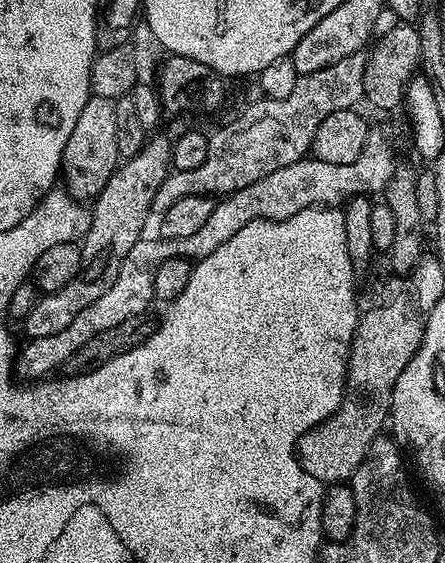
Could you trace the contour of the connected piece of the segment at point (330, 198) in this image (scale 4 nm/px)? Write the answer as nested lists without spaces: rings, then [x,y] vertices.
[[[370,129],[365,146],[359,156],[349,164],[330,164],[312,156],[295,160],[295,164],[287,164],[287,168],[279,168],[263,180],[255,180],[255,184],[247,184],[247,188],[239,188],[234,194],[226,194],[214,205],[211,216],[191,236],[183,240],[170,238],[158,240],[156,237],[142,237],[141,241],[121,258],[119,276],[88,308],[83,308],[67,328],[54,332],[51,336],[30,338],[25,347],[17,354],[17,374],[21,380],[41,380],[52,375],[56,366],[64,367],[68,359],[79,351],[91,336],[106,331],[107,328],[120,324],[123,320],[131,320],[144,315],[149,302],[154,301],[153,281],[155,272],[163,264],[163,260],[187,258],[190,260],[207,260],[214,254],[219,244],[227,244],[235,236],[235,232],[248,230],[252,222],[260,219],[278,222],[287,220],[304,210],[314,208],[337,208],[344,205],[357,195],[371,196],[373,192],[382,193],[397,169],[395,150],[388,136],[377,130]]]

